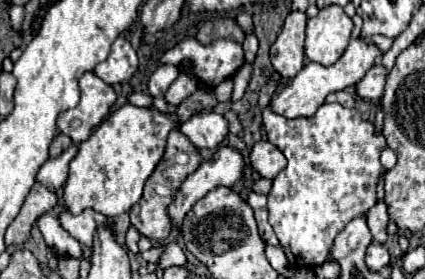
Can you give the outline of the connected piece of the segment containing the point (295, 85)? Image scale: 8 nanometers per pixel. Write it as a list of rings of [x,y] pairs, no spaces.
[[[352,39],[348,49],[344,51],[344,55],[330,67],[318,65],[318,63],[306,63],[304,69],[278,93],[274,95],[274,99],[270,101],[270,111],[274,111],[276,115],[282,115],[286,119],[306,119],[306,117],[314,117],[314,113],[322,107],[326,95],[338,91],[338,89],[346,89],[350,85],[356,85],[366,71],[372,67],[374,59],[380,55],[380,49],[364,39]]]

